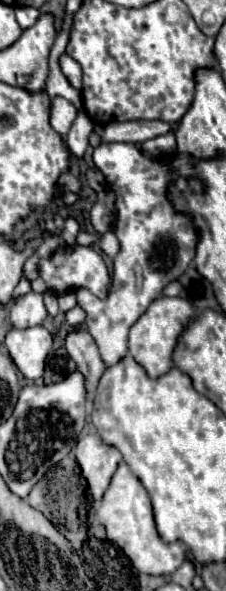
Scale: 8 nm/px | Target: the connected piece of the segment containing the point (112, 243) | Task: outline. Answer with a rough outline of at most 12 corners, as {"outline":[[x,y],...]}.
{"outline":[[113,231],[100,236],[99,247],[111,259],[120,244]]}

